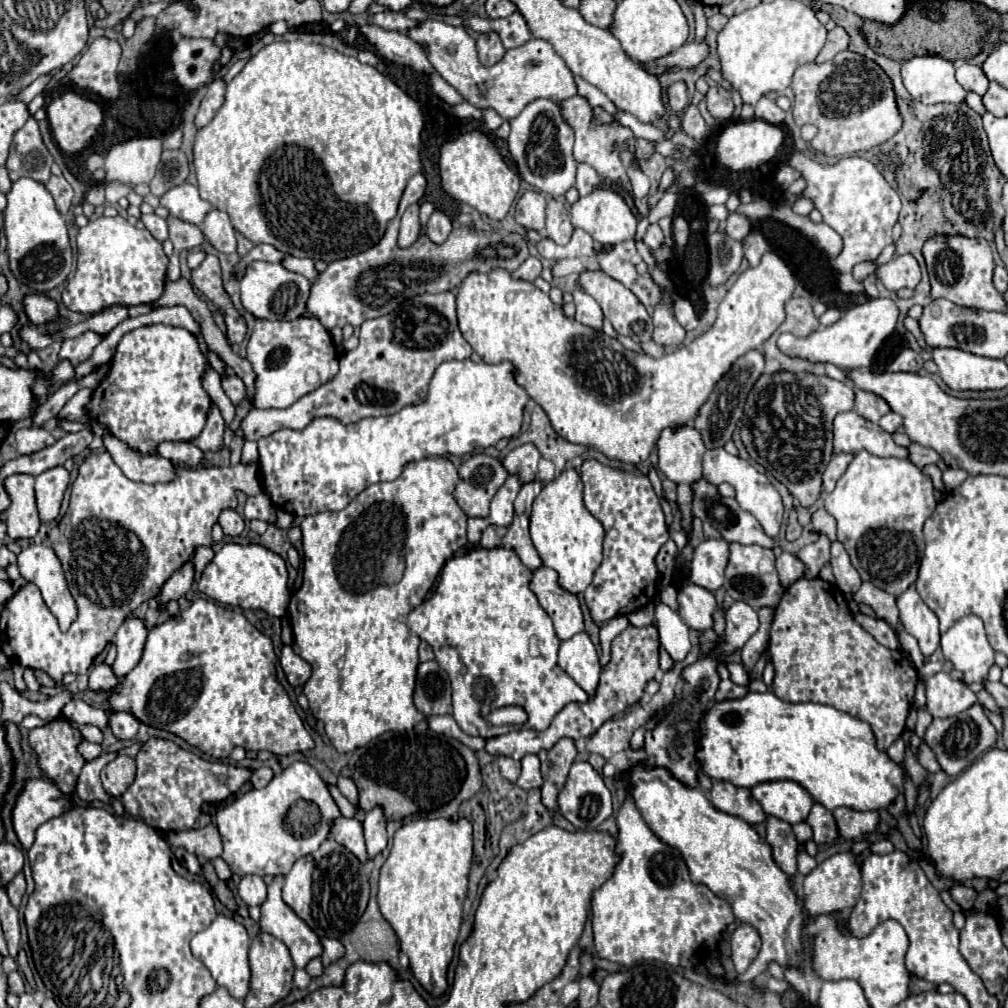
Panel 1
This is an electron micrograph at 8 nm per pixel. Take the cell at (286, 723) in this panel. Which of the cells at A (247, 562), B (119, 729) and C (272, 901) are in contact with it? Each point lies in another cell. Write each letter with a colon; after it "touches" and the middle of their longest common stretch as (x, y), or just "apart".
A: touches (221, 603)
B: touches (129, 711)
C: apart

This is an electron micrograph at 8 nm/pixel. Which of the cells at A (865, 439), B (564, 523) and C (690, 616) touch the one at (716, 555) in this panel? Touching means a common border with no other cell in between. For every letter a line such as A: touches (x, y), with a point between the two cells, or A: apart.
A: apart
B: apart
C: touches (700, 585)

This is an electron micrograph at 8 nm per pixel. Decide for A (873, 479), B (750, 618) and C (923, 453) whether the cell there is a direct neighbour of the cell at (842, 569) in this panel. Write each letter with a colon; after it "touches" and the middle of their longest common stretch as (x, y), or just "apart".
A: touches (849, 558)
B: apart
C: apart

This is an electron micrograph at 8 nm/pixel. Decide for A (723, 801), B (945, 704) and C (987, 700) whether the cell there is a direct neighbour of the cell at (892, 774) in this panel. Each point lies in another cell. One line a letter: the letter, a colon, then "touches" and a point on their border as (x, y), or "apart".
A: touches (732, 783)
B: apart
C: apart

